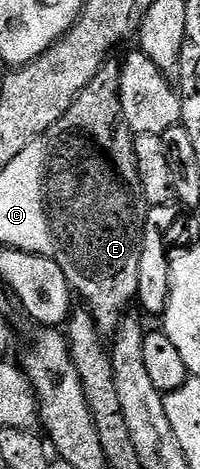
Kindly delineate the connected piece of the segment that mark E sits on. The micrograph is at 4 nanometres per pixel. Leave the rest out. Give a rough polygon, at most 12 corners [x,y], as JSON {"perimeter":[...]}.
{"perimeter":[[105,63],[43,136],[55,258],[102,336],[150,206]]}

